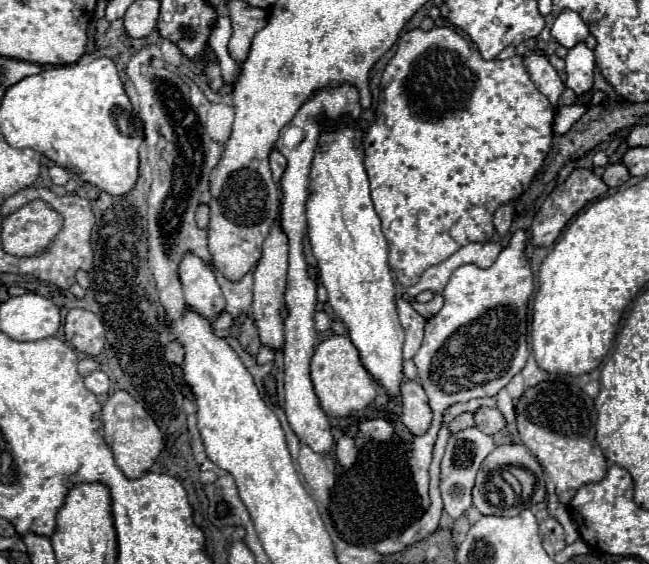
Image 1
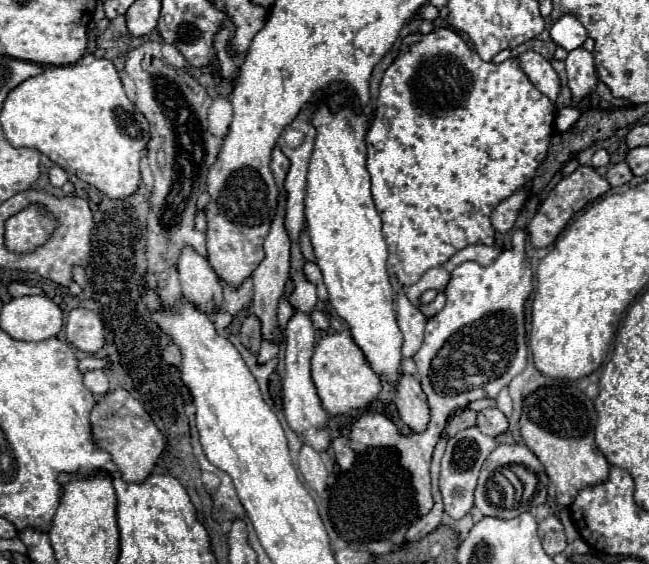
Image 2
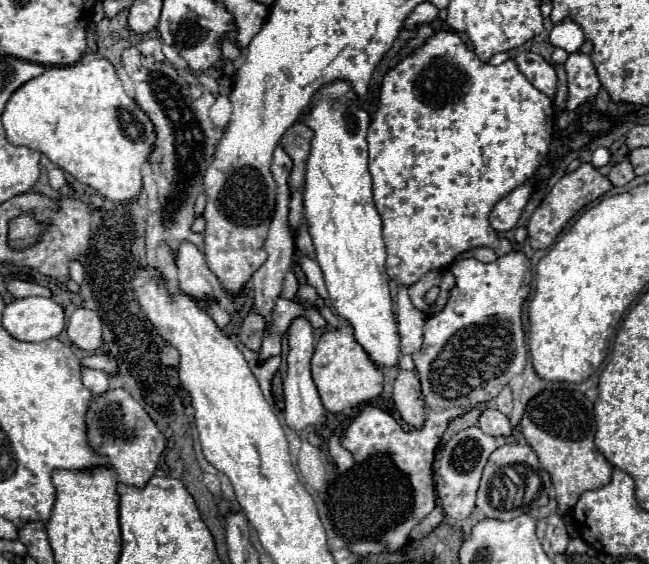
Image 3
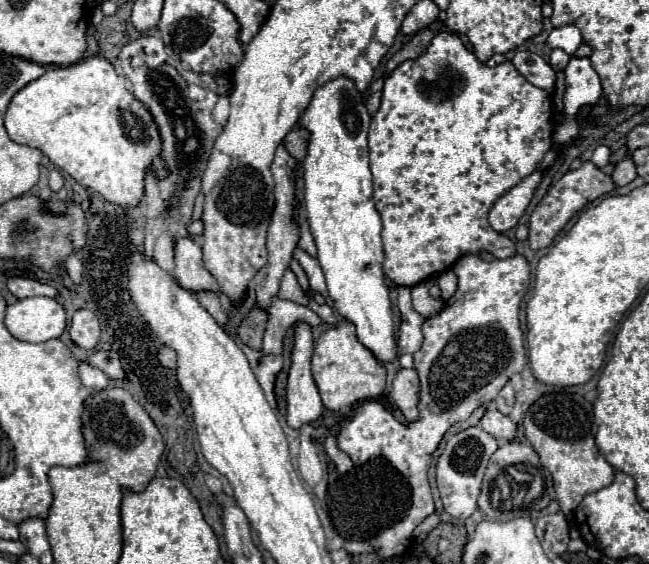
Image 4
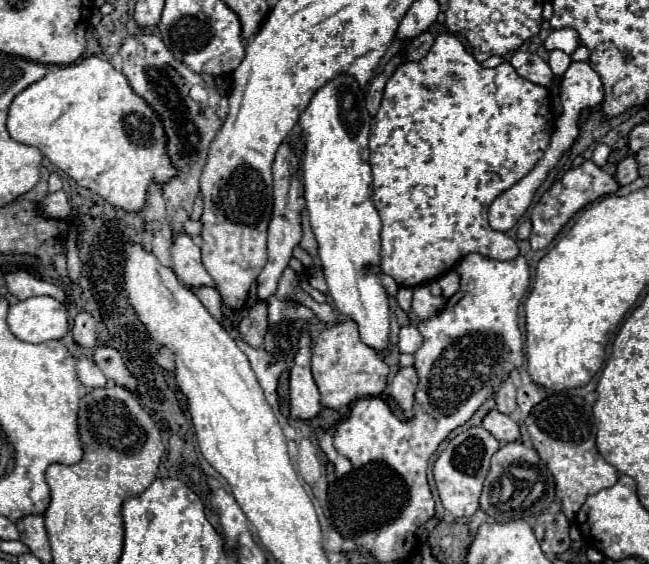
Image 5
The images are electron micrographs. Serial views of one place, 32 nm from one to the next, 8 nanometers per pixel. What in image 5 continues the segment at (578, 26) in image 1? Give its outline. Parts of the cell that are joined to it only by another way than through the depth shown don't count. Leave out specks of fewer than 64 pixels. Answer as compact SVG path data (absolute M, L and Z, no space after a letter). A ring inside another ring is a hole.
M560 28L560 30L550 32L544 46L546 46L546 50L556 50L558 48L566 54L572 54L580 46L580 38L578 38L578 32L574 28Z

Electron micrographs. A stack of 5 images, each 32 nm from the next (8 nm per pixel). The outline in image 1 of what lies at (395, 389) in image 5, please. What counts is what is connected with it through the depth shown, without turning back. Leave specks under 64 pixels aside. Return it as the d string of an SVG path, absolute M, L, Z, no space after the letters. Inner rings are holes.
M406 380L402 384L402 424L414 434L424 434L432 424L432 410L428 406L428 396L420 382Z

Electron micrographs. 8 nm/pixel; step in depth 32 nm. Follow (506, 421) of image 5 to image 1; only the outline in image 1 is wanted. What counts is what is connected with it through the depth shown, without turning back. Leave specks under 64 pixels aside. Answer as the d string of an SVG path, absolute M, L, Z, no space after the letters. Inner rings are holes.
M484 406L474 412L474 422L486 434L494 434L506 426L506 420L498 408L484 408Z

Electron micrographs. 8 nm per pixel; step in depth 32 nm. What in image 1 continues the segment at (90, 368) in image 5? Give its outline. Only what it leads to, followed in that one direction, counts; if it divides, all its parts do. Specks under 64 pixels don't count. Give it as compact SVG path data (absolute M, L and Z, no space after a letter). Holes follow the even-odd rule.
M100 370L88 374L84 380L86 380L86 388L88 388L90 392L94 392L96 396L100 396L100 398L110 392L110 380L108 380L108 376L106 376L104 372L100 372Z

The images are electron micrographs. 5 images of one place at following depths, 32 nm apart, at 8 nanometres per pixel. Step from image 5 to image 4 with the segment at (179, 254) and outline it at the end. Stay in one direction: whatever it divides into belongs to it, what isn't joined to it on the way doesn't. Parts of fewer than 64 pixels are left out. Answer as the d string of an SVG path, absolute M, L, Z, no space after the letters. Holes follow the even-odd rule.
M180 238L174 246L174 262L176 262L176 278L178 284L192 292L216 292L220 294L220 286L216 278L206 270L202 262L202 250L190 238Z

